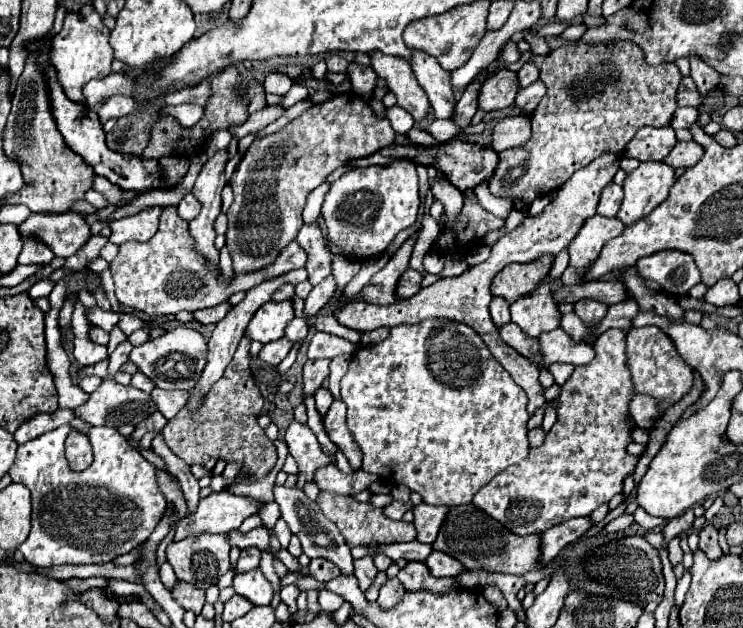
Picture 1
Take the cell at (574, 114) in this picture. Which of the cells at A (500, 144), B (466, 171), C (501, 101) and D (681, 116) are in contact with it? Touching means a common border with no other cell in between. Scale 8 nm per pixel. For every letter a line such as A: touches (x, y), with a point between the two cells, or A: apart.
A: touches (524, 142)
B: touches (495, 166)
C: apart
D: touches (673, 115)

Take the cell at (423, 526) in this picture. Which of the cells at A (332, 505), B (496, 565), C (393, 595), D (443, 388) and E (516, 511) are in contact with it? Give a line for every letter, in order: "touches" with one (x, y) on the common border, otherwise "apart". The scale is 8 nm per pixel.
A: touches (415, 530)
B: touches (440, 525)
C: apart
D: touches (436, 505)
E: apart

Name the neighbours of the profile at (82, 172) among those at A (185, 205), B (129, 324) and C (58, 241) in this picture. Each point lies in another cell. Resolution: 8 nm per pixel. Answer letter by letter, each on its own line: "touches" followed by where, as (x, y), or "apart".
A: apart
B: apart
C: touches (51, 213)

